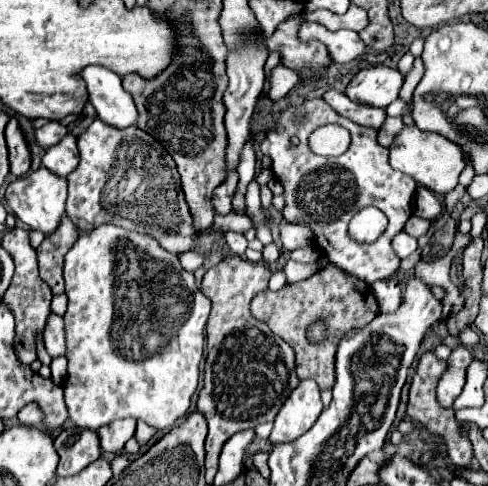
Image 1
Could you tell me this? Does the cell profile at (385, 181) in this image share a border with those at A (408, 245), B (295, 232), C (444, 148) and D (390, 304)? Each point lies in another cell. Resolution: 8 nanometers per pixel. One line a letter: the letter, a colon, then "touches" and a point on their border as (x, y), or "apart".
A: touches (392, 247)
B: touches (304, 224)
C: touches (398, 169)
D: touches (382, 279)

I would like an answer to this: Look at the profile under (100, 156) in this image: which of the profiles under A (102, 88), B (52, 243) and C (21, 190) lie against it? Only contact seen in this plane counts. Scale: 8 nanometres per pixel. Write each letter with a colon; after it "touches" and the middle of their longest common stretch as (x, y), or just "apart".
A: touches (114, 126)
B: touches (73, 222)
C: touches (66, 194)

